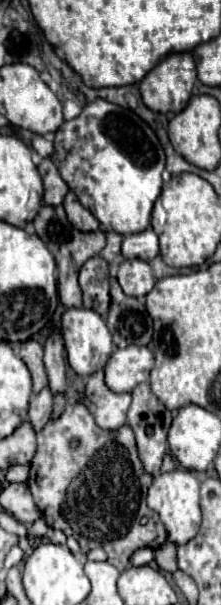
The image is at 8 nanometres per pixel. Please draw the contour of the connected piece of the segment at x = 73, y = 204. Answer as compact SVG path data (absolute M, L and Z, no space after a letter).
M69 192L69 194L65 196L65 200L63 200L63 208L65 208L65 212L67 212L69 222L71 222L77 230L93 232L93 230L99 228L97 218L95 218L87 208L81 206L81 202L75 198L75 194Z

